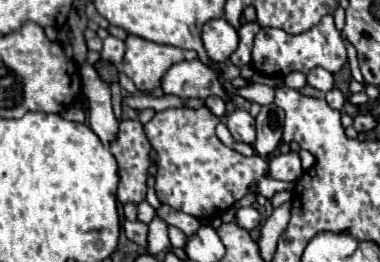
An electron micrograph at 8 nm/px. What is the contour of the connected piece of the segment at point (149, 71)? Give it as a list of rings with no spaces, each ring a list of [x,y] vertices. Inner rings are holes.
[[[133,35],[127,37],[125,45],[127,53],[123,57],[123,71],[143,93],[151,93],[155,87],[159,87],[171,65],[197,57],[195,51],[185,51],[171,45],[157,45]]]

